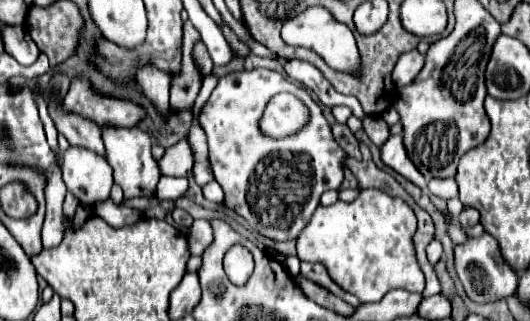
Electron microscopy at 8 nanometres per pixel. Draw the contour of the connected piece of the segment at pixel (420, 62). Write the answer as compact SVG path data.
M416 49L414 51L408 51L404 55L400 55L396 67L394 67L394 73L392 73L392 79L398 87L404 87L408 83L412 83L416 79L416 75L420 73L420 69L424 67L424 55L420 55Z

